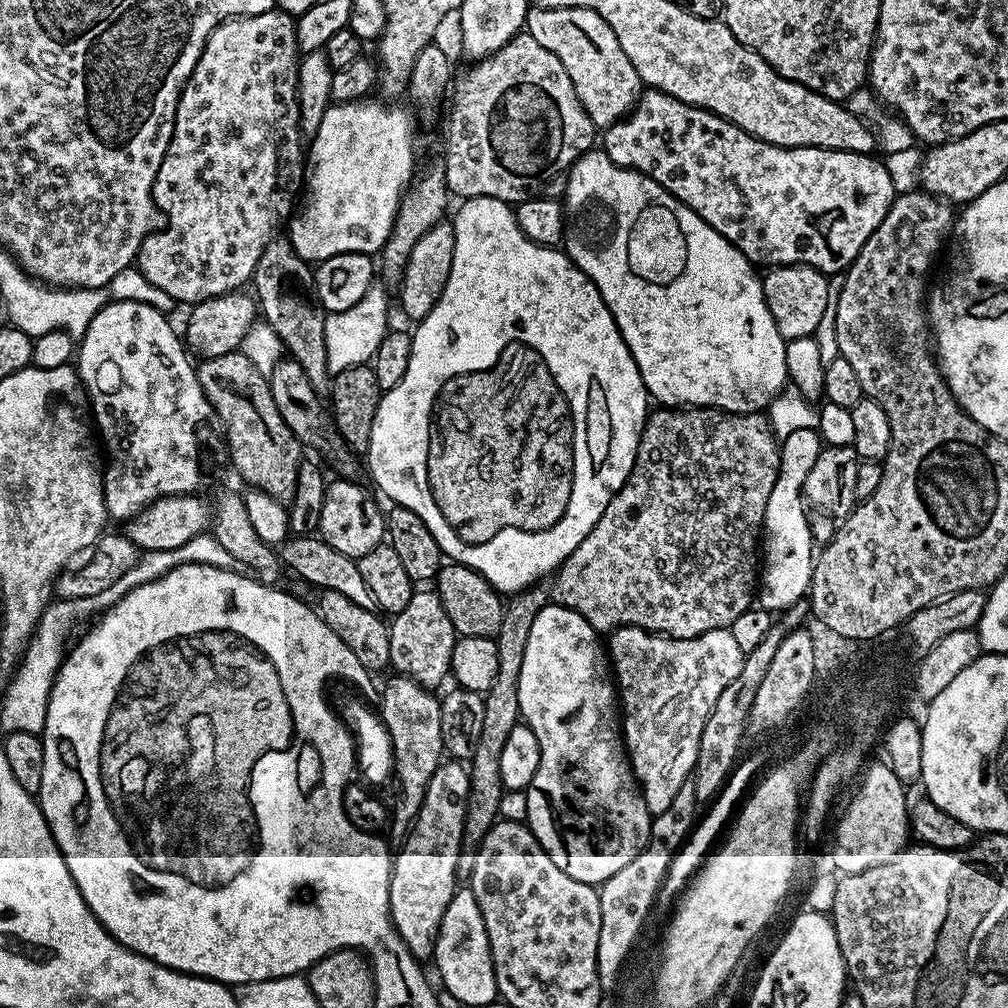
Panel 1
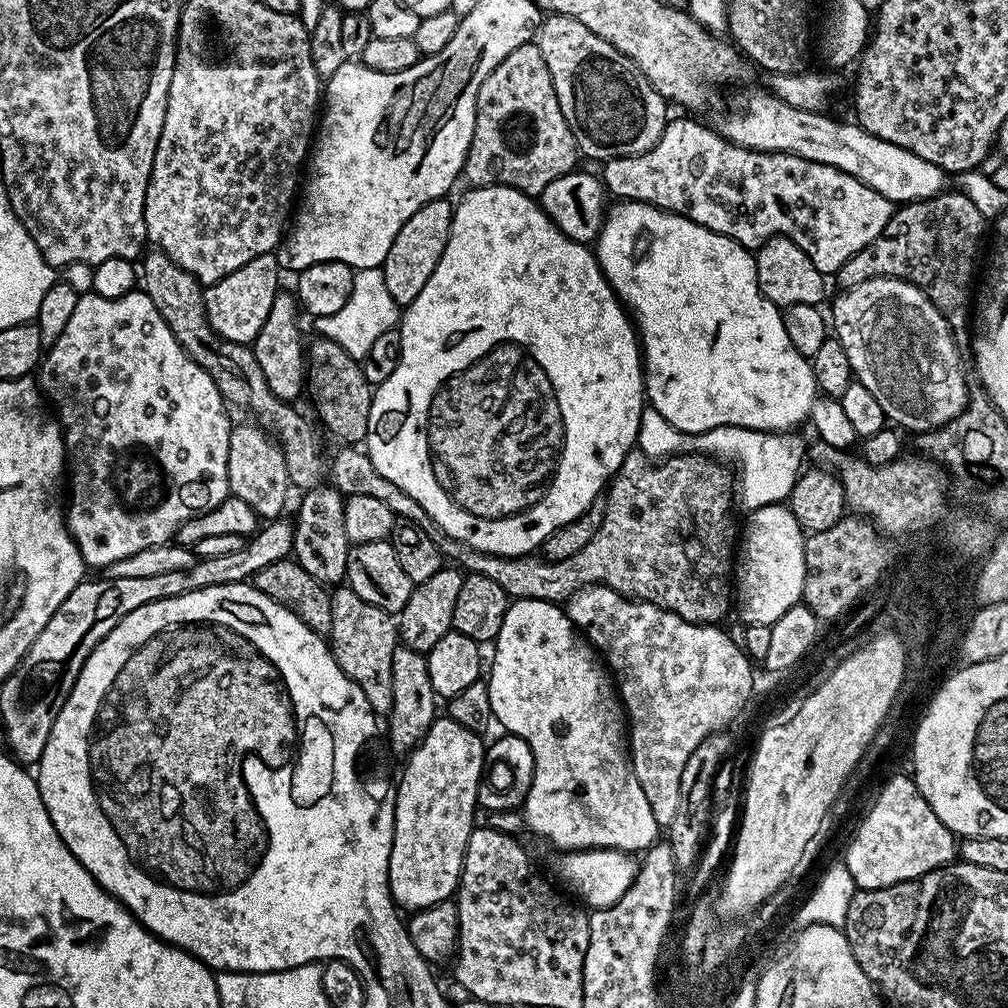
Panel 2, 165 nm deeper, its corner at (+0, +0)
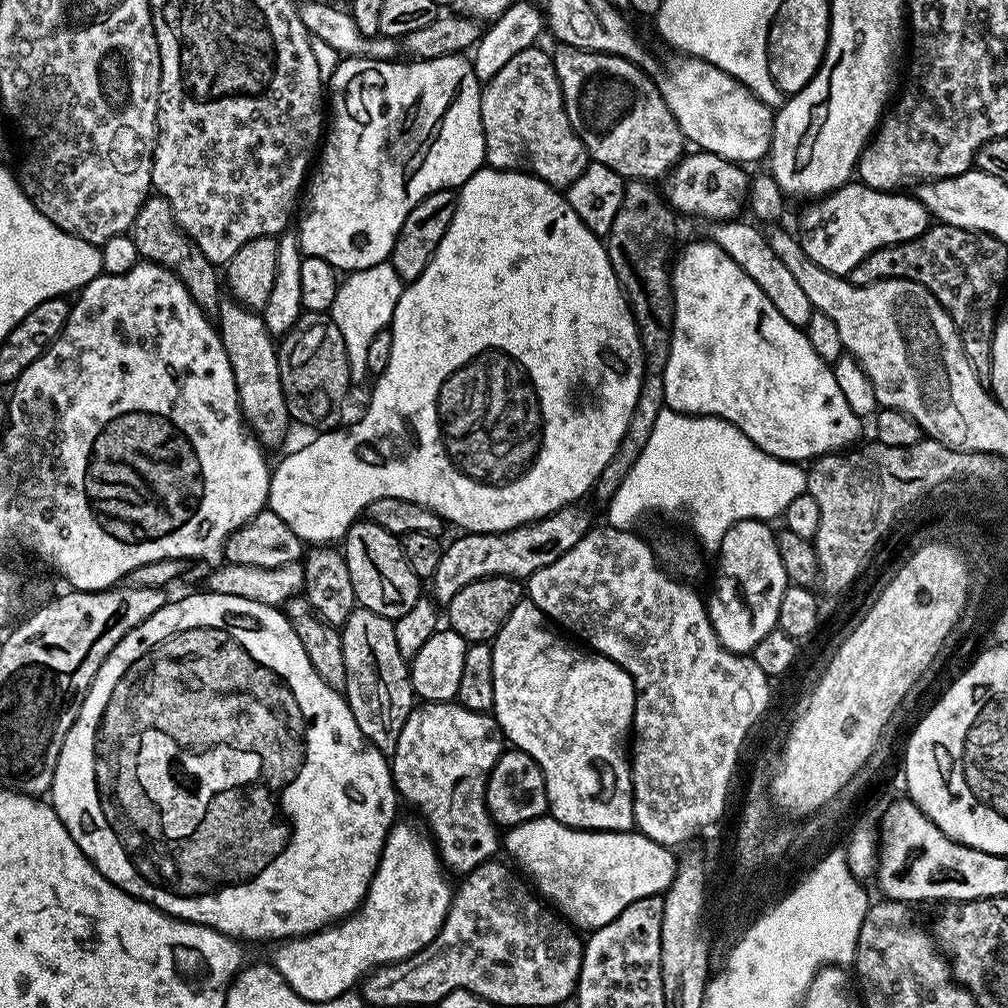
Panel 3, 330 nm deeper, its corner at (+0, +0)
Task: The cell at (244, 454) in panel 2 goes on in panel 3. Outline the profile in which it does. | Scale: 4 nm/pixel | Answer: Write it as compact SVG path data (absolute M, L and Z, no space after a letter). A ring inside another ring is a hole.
M224 298L221 299L216 313L216 325L220 341L230 358L231 369L234 370L240 412L244 416L245 425L259 439L261 445L282 443L288 436L290 417L286 394L282 390L278 346L266 330L263 315L246 308L234 298Z

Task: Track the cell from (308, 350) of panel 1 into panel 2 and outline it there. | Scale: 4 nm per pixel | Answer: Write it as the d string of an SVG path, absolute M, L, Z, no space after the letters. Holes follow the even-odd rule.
M331 486L309 488L303 493L300 513L294 519L292 552L296 563L317 582L325 586L336 586L348 575L348 550L350 543L344 517L345 497Z

